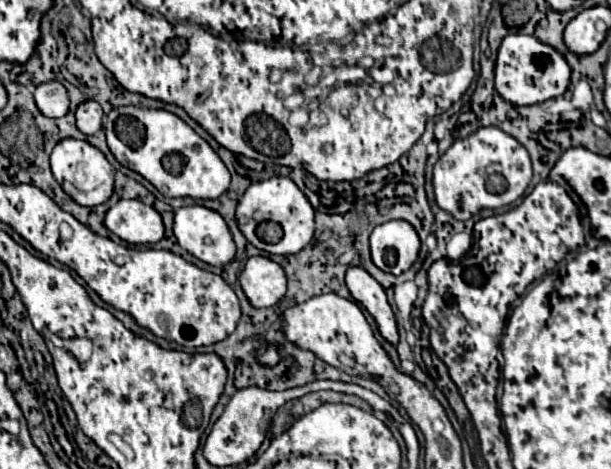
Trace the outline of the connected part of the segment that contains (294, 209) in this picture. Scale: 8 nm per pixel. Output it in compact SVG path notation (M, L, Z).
M272 176L252 184L238 202L236 220L246 240L270 254L296 254L314 236L314 210L300 188L286 176Z

